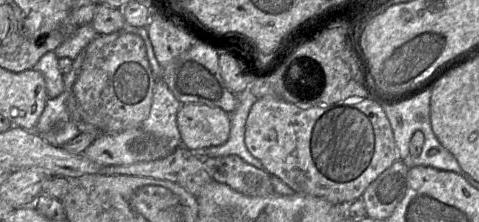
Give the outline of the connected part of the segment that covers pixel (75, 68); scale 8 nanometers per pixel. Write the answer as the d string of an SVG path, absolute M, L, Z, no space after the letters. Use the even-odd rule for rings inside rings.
M83 50L73 60L71 70L63 74L65 90L59 96L46 100L44 110L35 125L34 132L52 146L63 147L81 133L70 119L67 102L72 95L72 87L81 72L84 60Z

